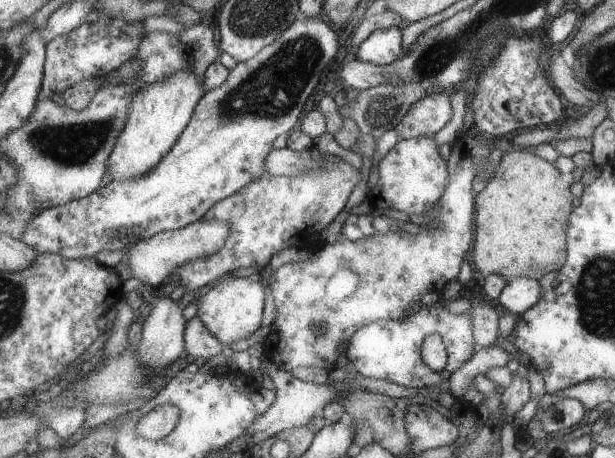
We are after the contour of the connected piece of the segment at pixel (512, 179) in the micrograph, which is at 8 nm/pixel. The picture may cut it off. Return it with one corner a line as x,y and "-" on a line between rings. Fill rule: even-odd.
510,147
508,152
504,155
501,165
495,172
495,175
489,180
488,186
481,192
476,194
476,230
474,234
474,246
472,250
473,264
480,279
486,278
488,275
497,274
502,275
509,281
516,280
520,277
528,277
540,280
543,276
551,272
560,270
567,263
568,249
567,249
567,232
569,227
569,220
571,219
574,207
574,194
572,194
572,182
566,180
562,176
563,172
557,169
555,163
545,160
536,153
532,153
529,149

